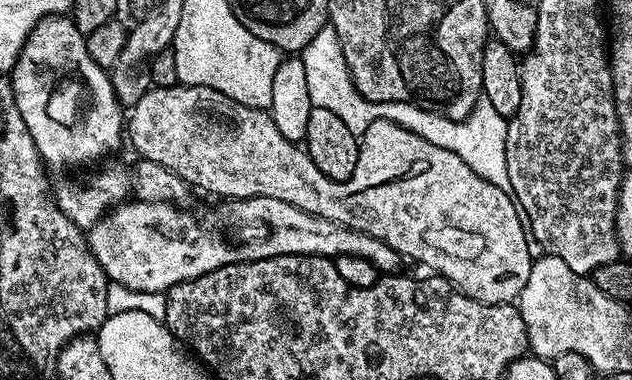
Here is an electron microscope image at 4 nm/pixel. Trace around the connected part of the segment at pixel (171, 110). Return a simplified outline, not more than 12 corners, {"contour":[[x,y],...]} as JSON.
{"contour":[[154,86],[128,142],[219,199],[275,197],[513,303],[515,199],[395,122],[326,178],[272,116]]}

